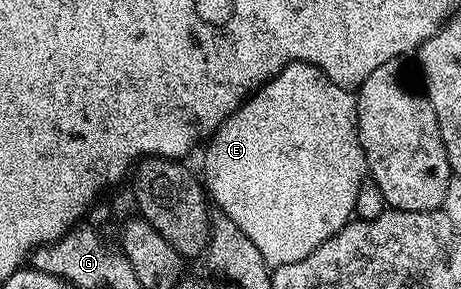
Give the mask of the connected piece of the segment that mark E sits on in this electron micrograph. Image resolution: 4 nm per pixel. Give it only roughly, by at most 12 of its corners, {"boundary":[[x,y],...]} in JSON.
{"boundary":[[301,61],[212,134],[202,181],[269,267],[353,220],[356,93]]}

